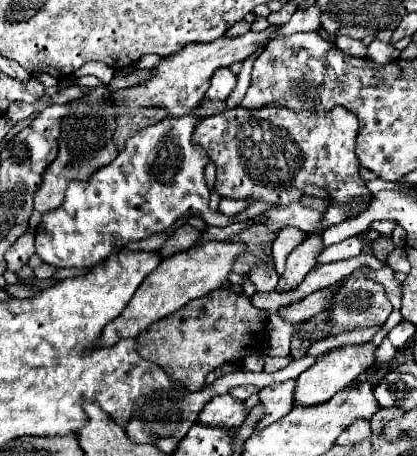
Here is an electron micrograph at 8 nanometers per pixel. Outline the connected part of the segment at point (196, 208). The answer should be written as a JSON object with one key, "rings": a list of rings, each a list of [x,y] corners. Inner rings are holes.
{"rings":[[[195,112],[183,118],[165,118],[161,124],[153,124],[145,130],[141,130],[137,136],[129,138],[125,144],[125,150],[119,152],[119,156],[107,166],[95,172],[87,184],[73,182],[69,184],[65,192],[63,204],[43,214],[43,220],[35,232],[35,252],[37,256],[51,266],[57,268],[83,268],[83,266],[95,266],[103,262],[111,250],[125,246],[135,240],[149,238],[151,234],[159,234],[167,230],[173,222],[177,222],[183,216],[199,216],[209,226],[227,226],[233,222],[233,218],[223,216],[221,212],[215,212],[209,208],[209,192],[199,190],[199,184],[205,184],[203,172],[209,162],[205,152],[197,150],[191,140],[191,132],[199,118]]]}

